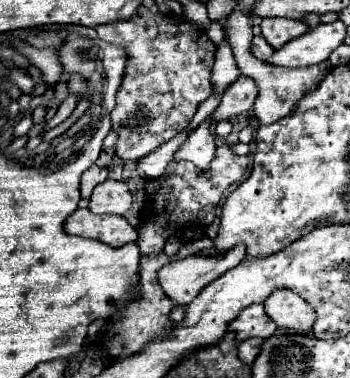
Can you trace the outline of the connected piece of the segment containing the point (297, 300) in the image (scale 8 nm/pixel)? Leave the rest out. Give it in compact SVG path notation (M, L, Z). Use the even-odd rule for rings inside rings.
M276 289L264 301L268 317L280 327L294 333L310 333L314 323L314 309L290 289Z

